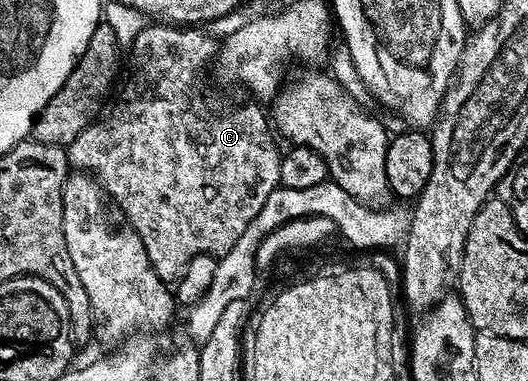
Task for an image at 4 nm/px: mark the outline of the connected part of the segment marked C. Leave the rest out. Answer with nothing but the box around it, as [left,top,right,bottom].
[66,22,283,282]

